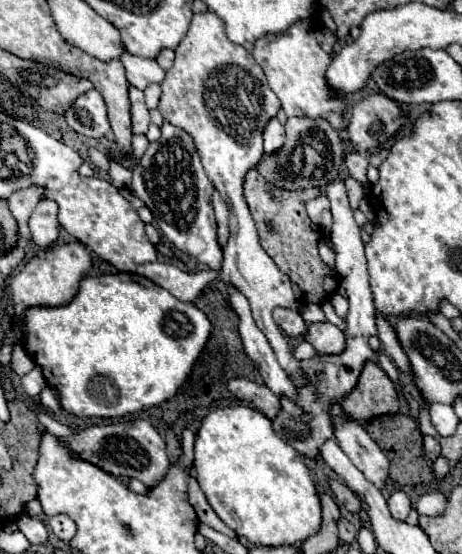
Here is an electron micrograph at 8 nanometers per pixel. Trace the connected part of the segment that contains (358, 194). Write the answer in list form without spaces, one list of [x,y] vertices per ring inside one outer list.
[[[346,177],[346,179],[344,179],[344,185],[346,185],[346,193],[348,193],[350,207],[352,207],[352,209],[358,209],[360,199],[364,197],[364,187],[362,187],[358,181],[354,181],[352,177]]]

